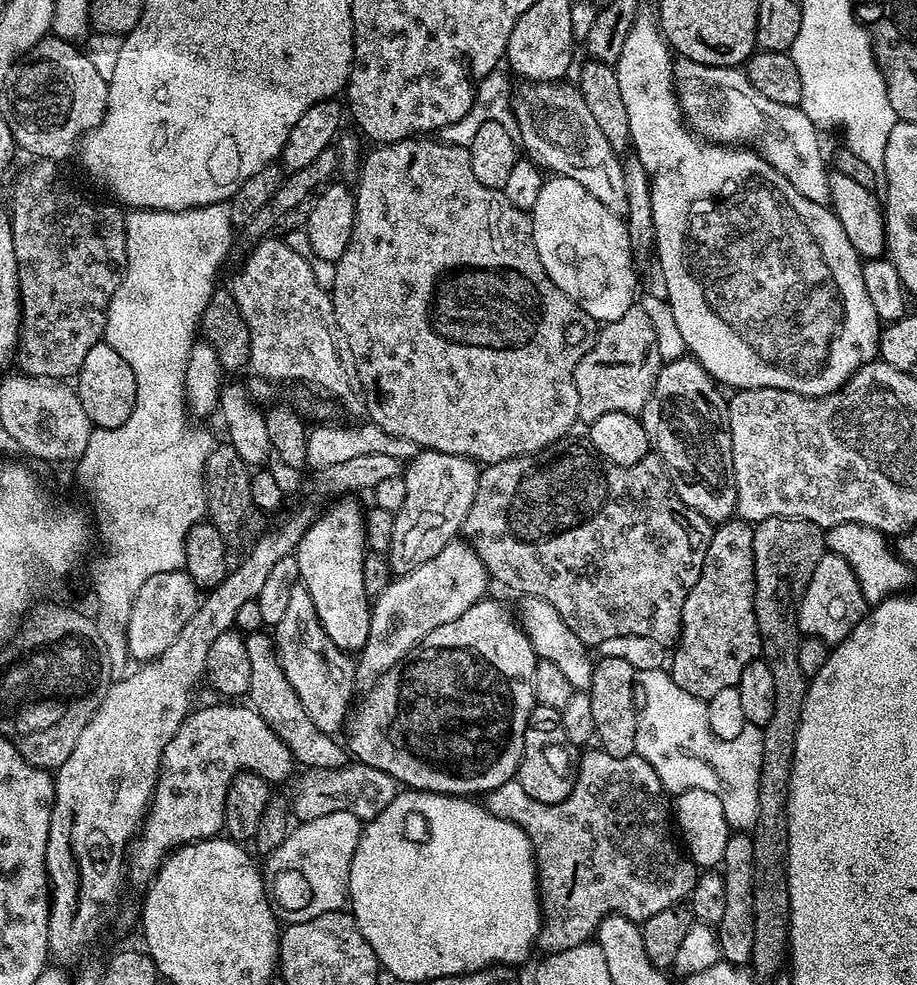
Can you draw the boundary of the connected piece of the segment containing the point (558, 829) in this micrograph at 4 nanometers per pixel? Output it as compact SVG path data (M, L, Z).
M602 750L595 751L588 752L585 756L583 753L579 757L574 790L562 802L543 804L534 798L530 798L530 794L526 794L526 790L522 790L519 780L515 778L507 780L505 784L495 788L493 792L487 793L482 800L484 807L488 809L490 814L494 814L506 822L514 822L514 826L521 828L530 838L532 853L536 856L536 879L540 889L540 911L542 913L538 944L541 949L544 947L543 951L548 954L568 950L570 946L589 943L596 935L596 928L607 916L615 914L637 922L654 918L654 914L660 913L661 910L675 908L681 902L687 901L696 885L698 875L696 863L686 855L685 849L681 847L674 835L674 824L670 819L670 800L658 778L658 774L654 774L654 768L635 754L626 758L614 758Z

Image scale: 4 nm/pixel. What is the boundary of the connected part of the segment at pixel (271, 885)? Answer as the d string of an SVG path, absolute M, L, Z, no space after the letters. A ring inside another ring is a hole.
M353 812L322 814L322 818L297 823L289 831L285 841L268 854L263 861L265 864L262 864L264 886L268 890L268 901L272 904L277 921L285 925L310 922L310 918L341 911L349 903L350 862L354 858L361 831L362 822Z

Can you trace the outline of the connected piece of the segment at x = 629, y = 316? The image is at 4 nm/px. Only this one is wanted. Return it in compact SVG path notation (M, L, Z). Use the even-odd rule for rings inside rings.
M633 306L617 321L605 323L597 331L594 346L578 362L576 389L578 414L585 425L593 424L602 414L611 412L643 413L652 393L662 361L654 334L654 322L643 306Z

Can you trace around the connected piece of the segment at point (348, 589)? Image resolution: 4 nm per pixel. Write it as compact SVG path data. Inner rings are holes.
M344 498L341 504L333 506L329 512L321 511L316 520L305 532L305 536L298 542L295 558L300 571L299 583L306 586L310 598L314 598L314 610L318 610L318 618L334 646L338 646L349 654L359 653L366 638L370 634L370 618L372 604L366 594L365 583L362 578L362 566L366 545L364 542L364 514L365 509L355 504L355 499Z

